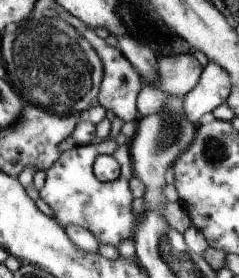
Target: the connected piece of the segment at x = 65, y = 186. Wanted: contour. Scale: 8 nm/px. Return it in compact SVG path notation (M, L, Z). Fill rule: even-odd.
M109 138L88 145L76 145L63 151L55 166L46 173L48 175L45 188L40 190L41 199L48 204L54 217L63 226L71 223L82 226L96 237L98 244L111 244L114 247L125 240L135 239L143 215L133 212L135 200L129 182L134 176L134 166L129 143L117 144L115 139ZM109 153L115 156L122 168L121 176L115 182L103 182L94 173L94 162L99 156Z

